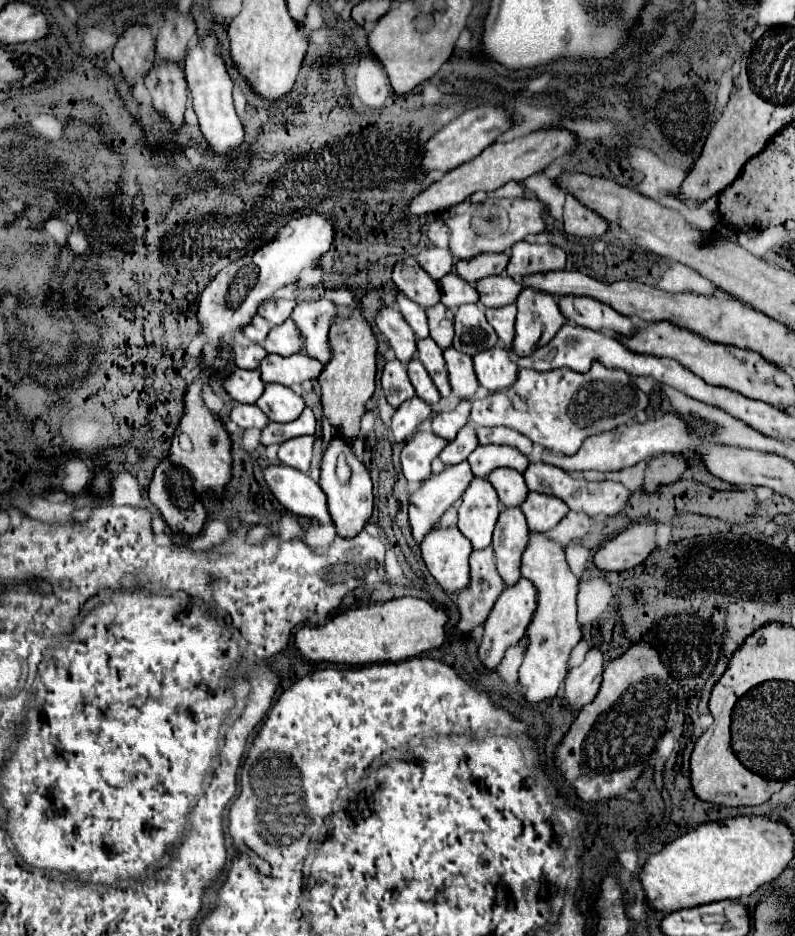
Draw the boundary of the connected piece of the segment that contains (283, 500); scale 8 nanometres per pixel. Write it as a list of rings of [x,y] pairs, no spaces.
[[[271,464],[263,468],[263,478],[267,482],[267,488],[283,508],[293,514],[317,518],[325,524],[331,524],[327,498],[319,484],[313,482],[309,476],[283,464]]]

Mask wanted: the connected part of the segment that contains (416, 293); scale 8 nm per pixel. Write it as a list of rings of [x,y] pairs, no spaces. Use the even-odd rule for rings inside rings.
[[[413,256],[401,258],[395,264],[395,268],[393,268],[393,282],[397,284],[397,288],[407,298],[415,300],[423,308],[429,308],[429,306],[437,304],[439,298],[441,298],[437,282],[431,280],[431,276],[427,276],[427,272],[423,272],[421,264]]]

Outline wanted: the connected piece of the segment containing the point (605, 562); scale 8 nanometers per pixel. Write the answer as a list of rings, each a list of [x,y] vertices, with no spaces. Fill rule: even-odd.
[[[641,522],[641,524],[635,524],[635,526],[627,528],[625,532],[617,534],[607,544],[603,544],[593,554],[593,564],[597,568],[601,568],[601,570],[627,570],[627,568],[635,568],[637,564],[641,564],[649,556],[649,552],[653,548],[655,548],[655,522]]]

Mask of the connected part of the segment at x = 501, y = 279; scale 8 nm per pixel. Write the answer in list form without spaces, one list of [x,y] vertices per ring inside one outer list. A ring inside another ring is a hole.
[[[499,274],[499,276],[489,276],[479,280],[477,284],[477,292],[481,296],[481,304],[485,308],[501,308],[507,304],[513,304],[519,296],[519,292],[523,290],[521,284],[517,284],[513,278]]]

